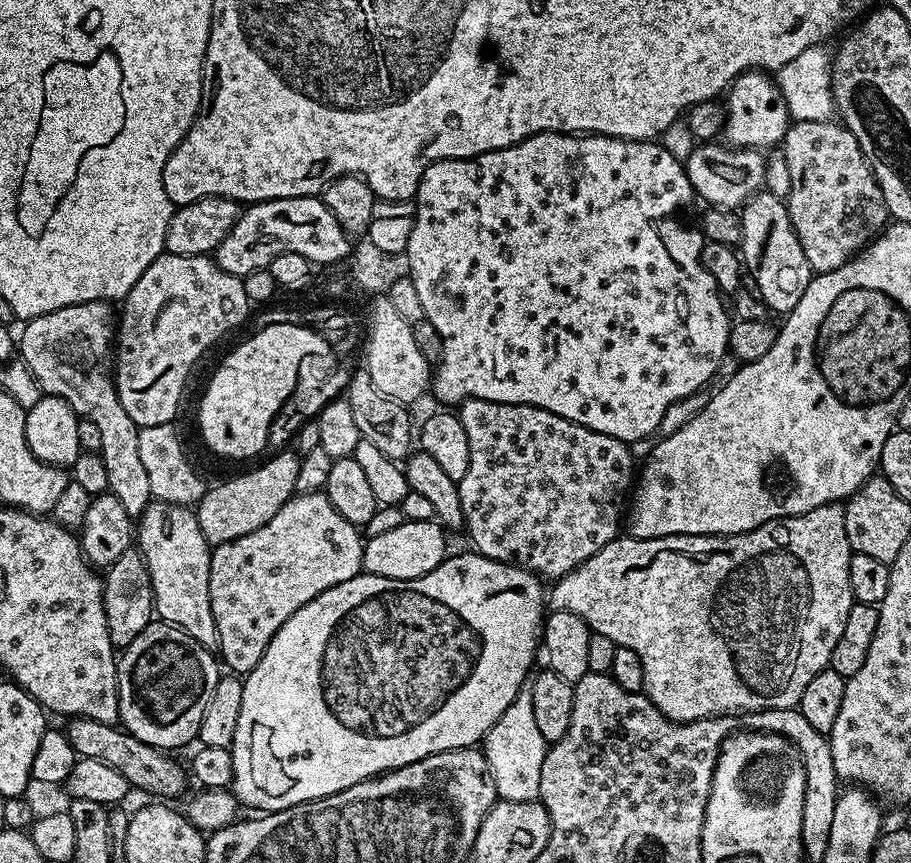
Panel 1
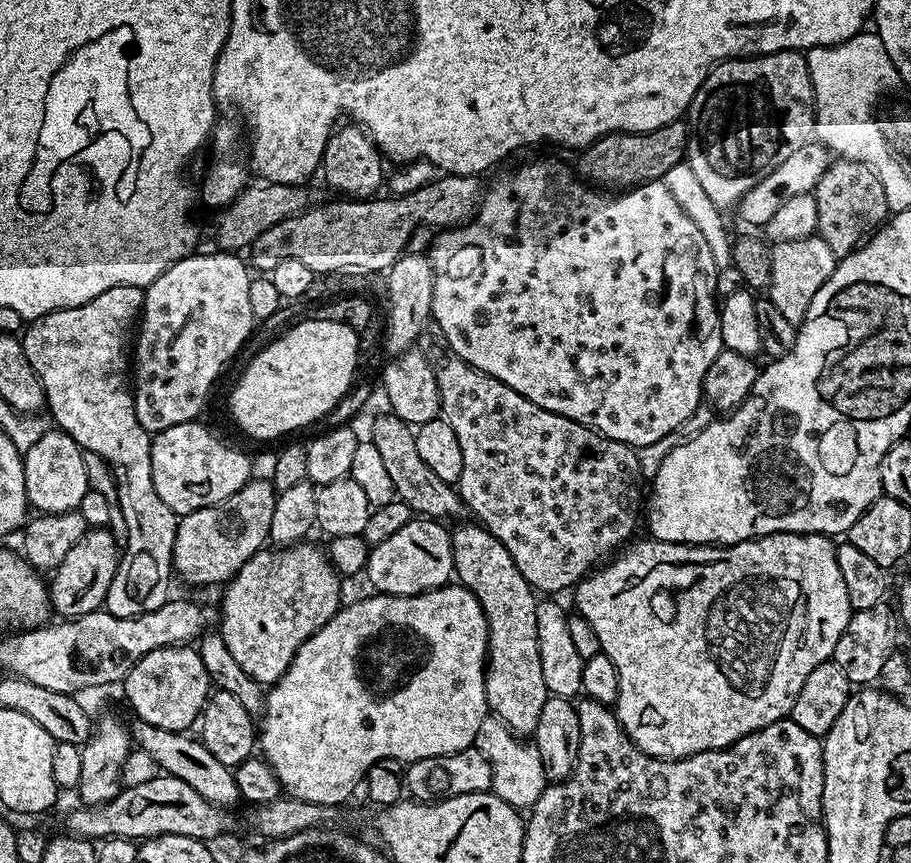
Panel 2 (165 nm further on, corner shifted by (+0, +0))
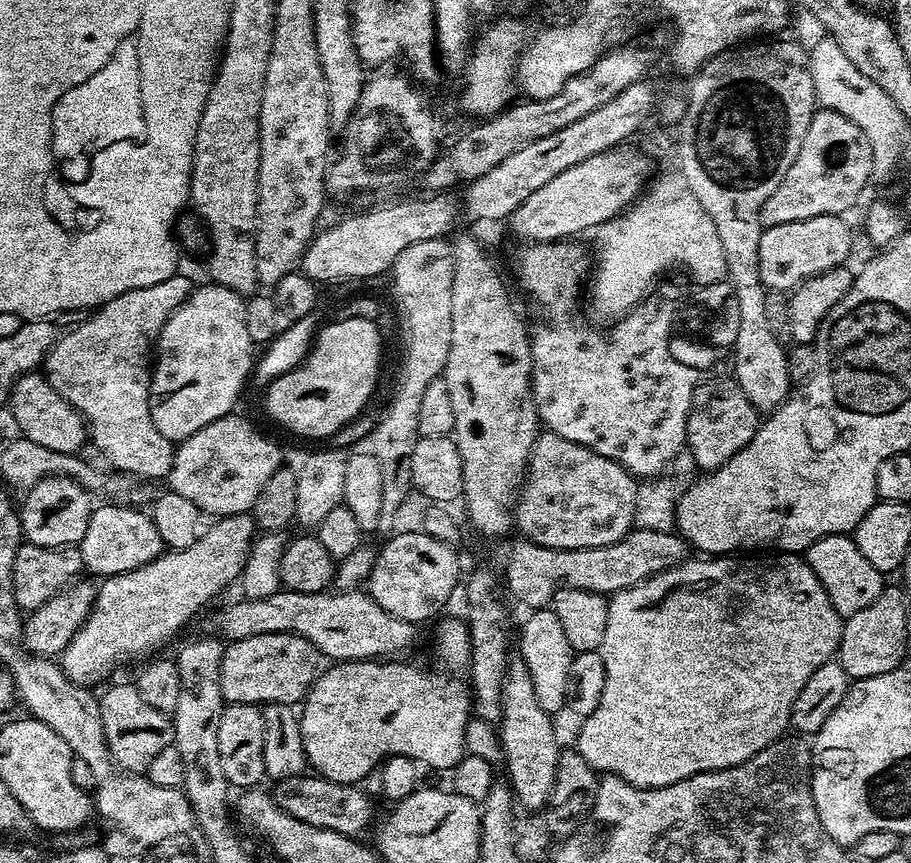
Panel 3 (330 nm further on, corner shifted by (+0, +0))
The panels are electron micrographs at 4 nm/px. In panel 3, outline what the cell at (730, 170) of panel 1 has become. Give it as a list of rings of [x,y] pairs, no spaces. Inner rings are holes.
[[[820,108],[813,114],[794,164],[761,207],[763,227],[847,213],[847,208],[855,206],[856,199],[872,179],[872,151],[866,134],[862,134],[860,127],[850,122],[850,118],[828,108]]]

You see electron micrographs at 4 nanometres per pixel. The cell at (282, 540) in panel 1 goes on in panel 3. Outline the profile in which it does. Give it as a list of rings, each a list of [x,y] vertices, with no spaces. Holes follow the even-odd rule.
[[[293,632],[254,634],[250,638],[233,640],[225,647],[220,667],[220,685],[225,704],[290,704],[299,705],[322,668],[322,657],[317,648],[306,638]]]

